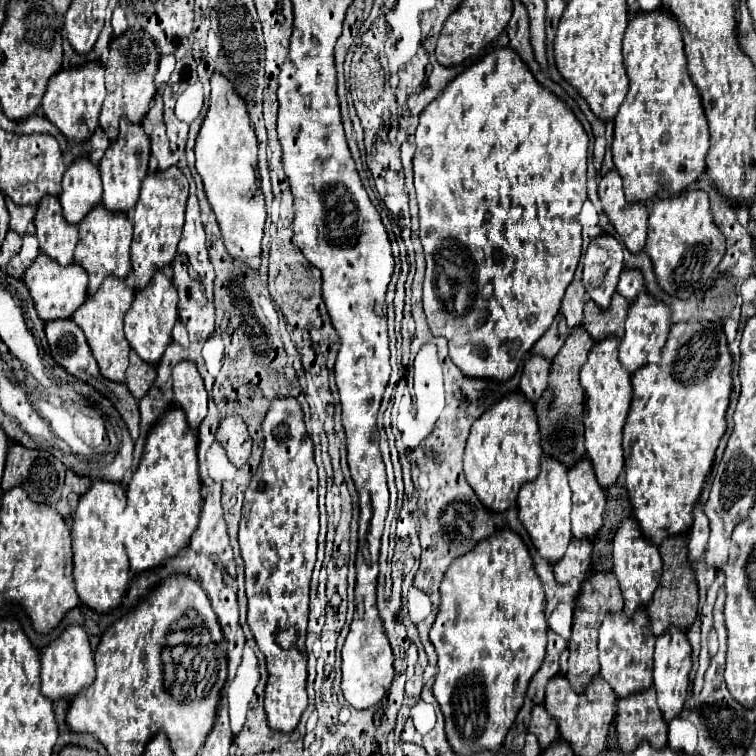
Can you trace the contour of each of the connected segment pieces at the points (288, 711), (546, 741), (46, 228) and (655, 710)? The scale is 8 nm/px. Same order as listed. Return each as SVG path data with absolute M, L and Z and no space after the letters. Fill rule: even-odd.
M295 398L275 402L265 420L265 450L263 460L245 492L243 516L239 524L239 548L245 562L245 590L247 590L247 624L255 636L259 650L265 654L269 682L265 688L265 714L271 730L289 734L297 728L301 714L307 710L307 652L305 628L309 612L309 584L317 560L317 466L313 460L313 444L303 424L303 412Z
M535 706L535 708L533 708L529 732L533 732L533 734L537 736L541 748L547 748L553 740L557 740L557 736L559 736L557 722L555 722L555 718L545 710L545 706Z
M45 196L39 202L35 220L33 220L39 238L41 252L57 260L61 266L73 264L73 250L77 246L77 226L69 224L63 218L61 204L55 196Z
M651 686L645 692L621 698L617 704L617 736L623 752L631 752L643 738L657 750L667 746L667 722L657 706L657 692Z

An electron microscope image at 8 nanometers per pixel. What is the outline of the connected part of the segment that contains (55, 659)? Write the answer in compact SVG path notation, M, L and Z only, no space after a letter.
M69 624L59 638L41 650L41 692L49 700L73 698L79 690L87 688L95 678L93 650L87 632L79 624Z

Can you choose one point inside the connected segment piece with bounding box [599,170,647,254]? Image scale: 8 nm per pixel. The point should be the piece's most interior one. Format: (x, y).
(630, 220)

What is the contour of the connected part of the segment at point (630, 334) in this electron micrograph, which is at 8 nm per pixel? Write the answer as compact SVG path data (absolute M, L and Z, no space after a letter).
M641 292L629 306L627 312L627 326L625 326L625 336L621 338L619 346L619 360L621 364L633 374L637 368L649 364L649 362L659 362L661 350L667 342L671 330L671 308L669 304L653 298L647 292Z

